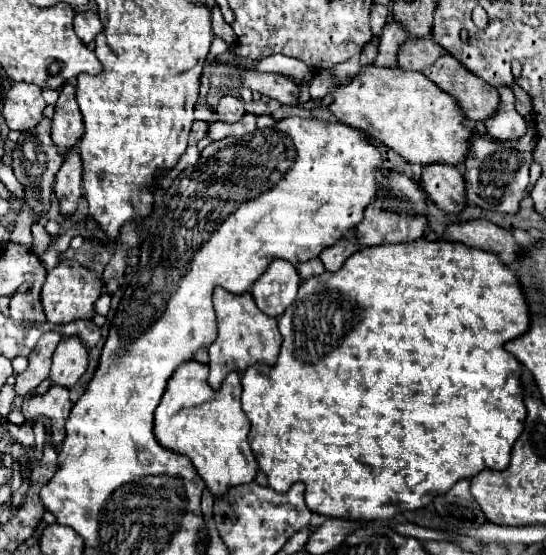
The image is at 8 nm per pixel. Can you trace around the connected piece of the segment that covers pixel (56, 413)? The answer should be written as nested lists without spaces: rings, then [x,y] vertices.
[[[50,386],[46,394],[28,396],[22,404],[22,414],[26,420],[36,420],[38,416],[48,416],[50,428],[54,432],[54,446],[60,450],[64,440],[64,422],[70,414],[72,402],[68,396],[68,388],[62,386]]]

